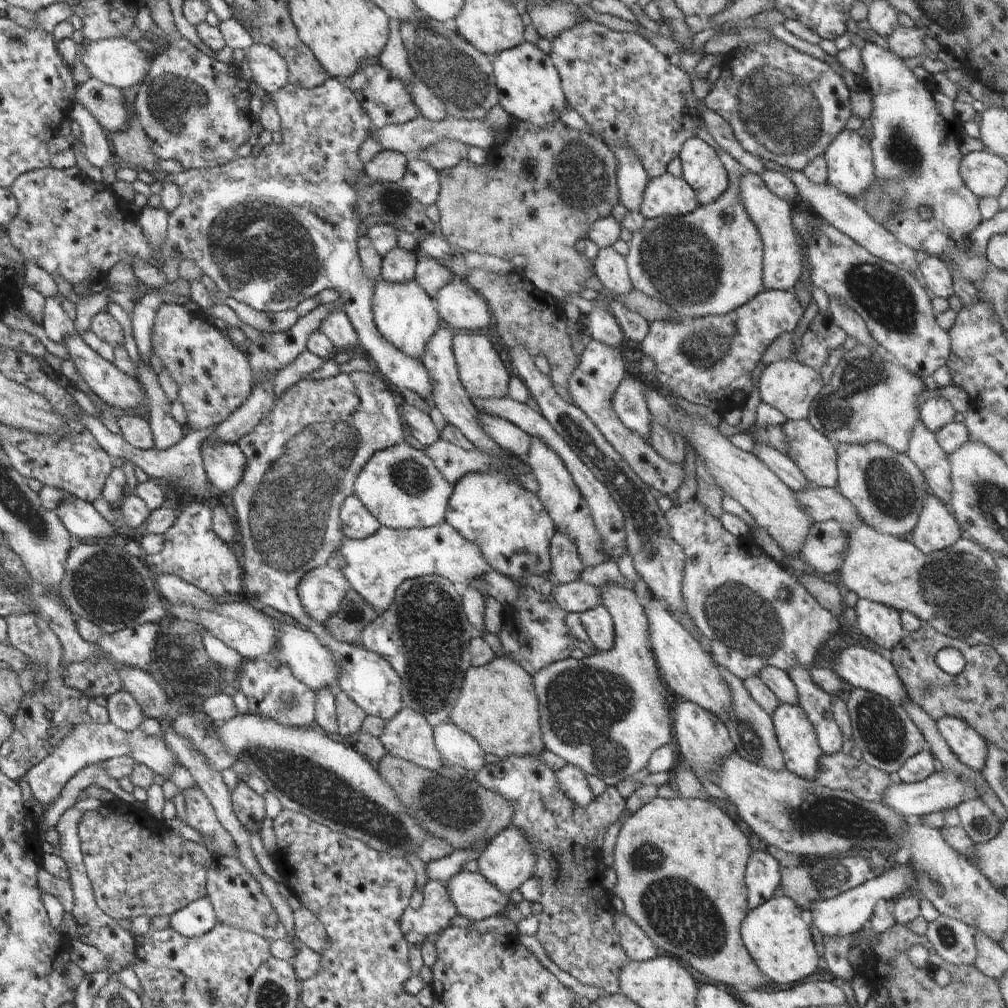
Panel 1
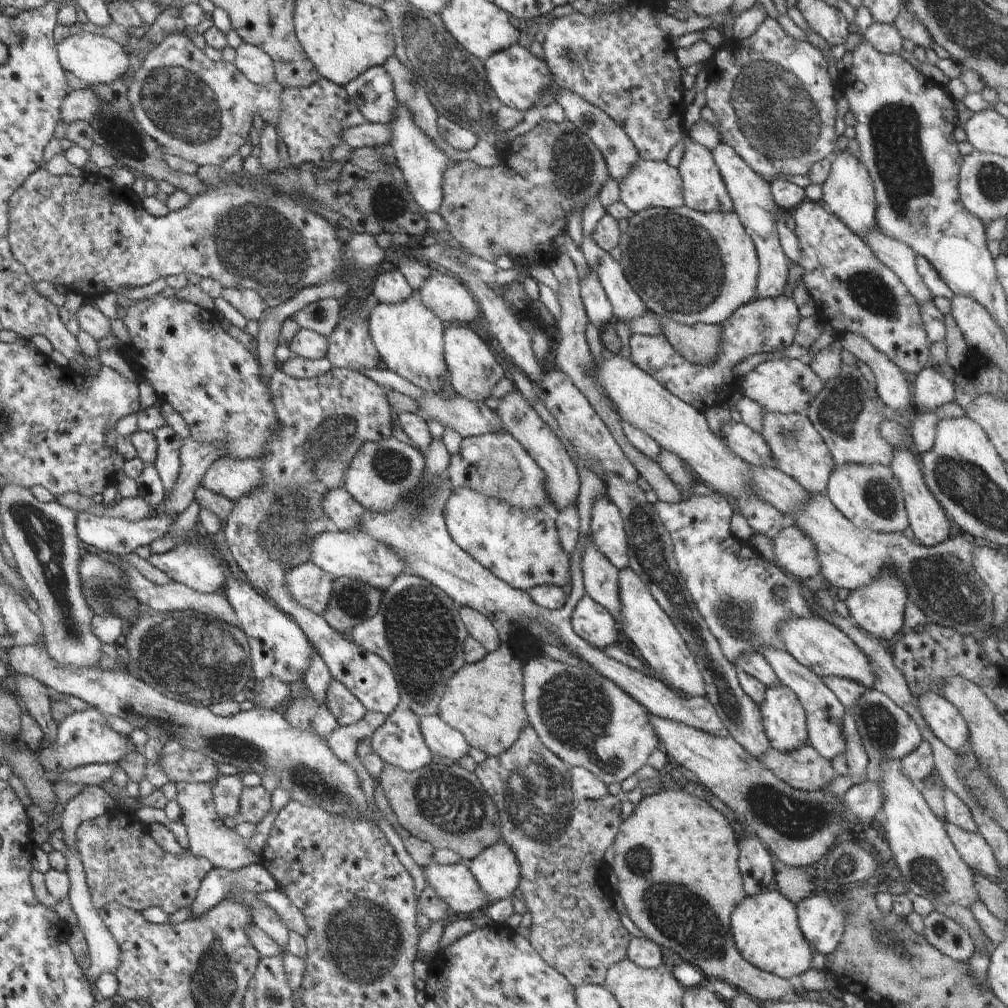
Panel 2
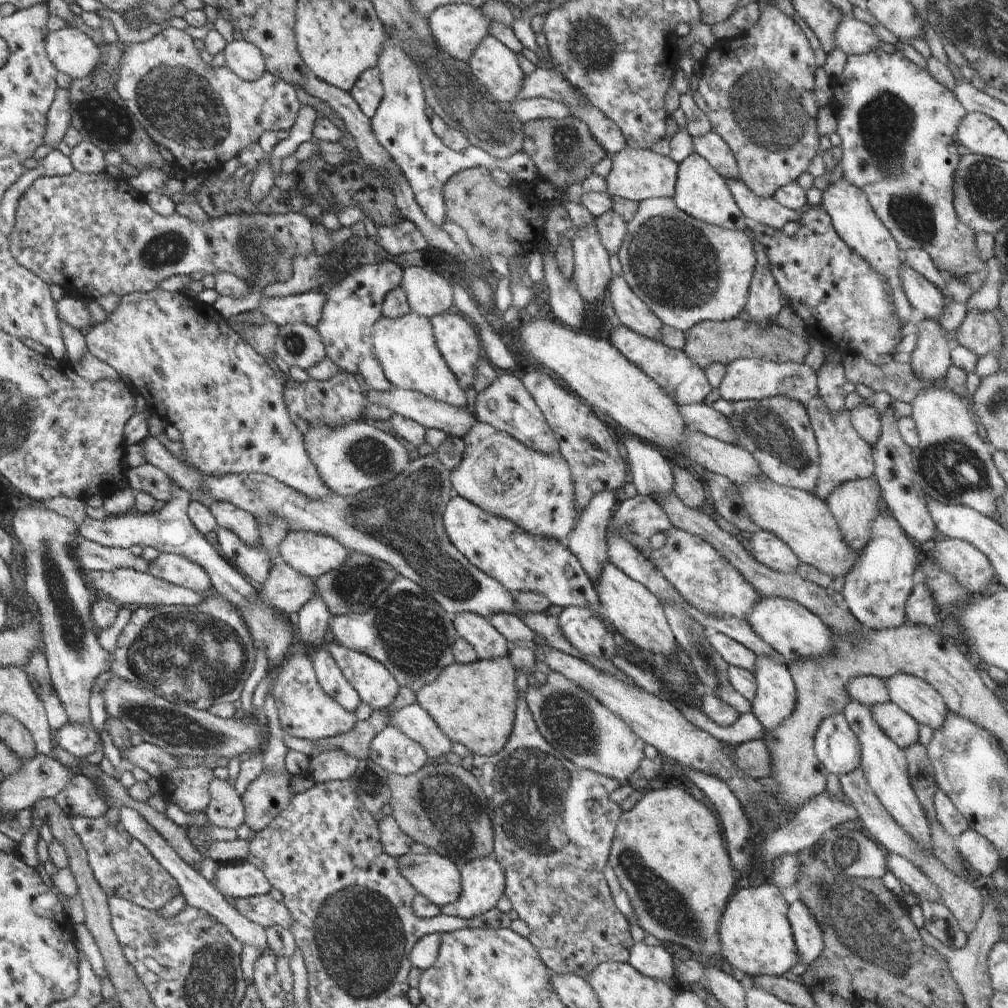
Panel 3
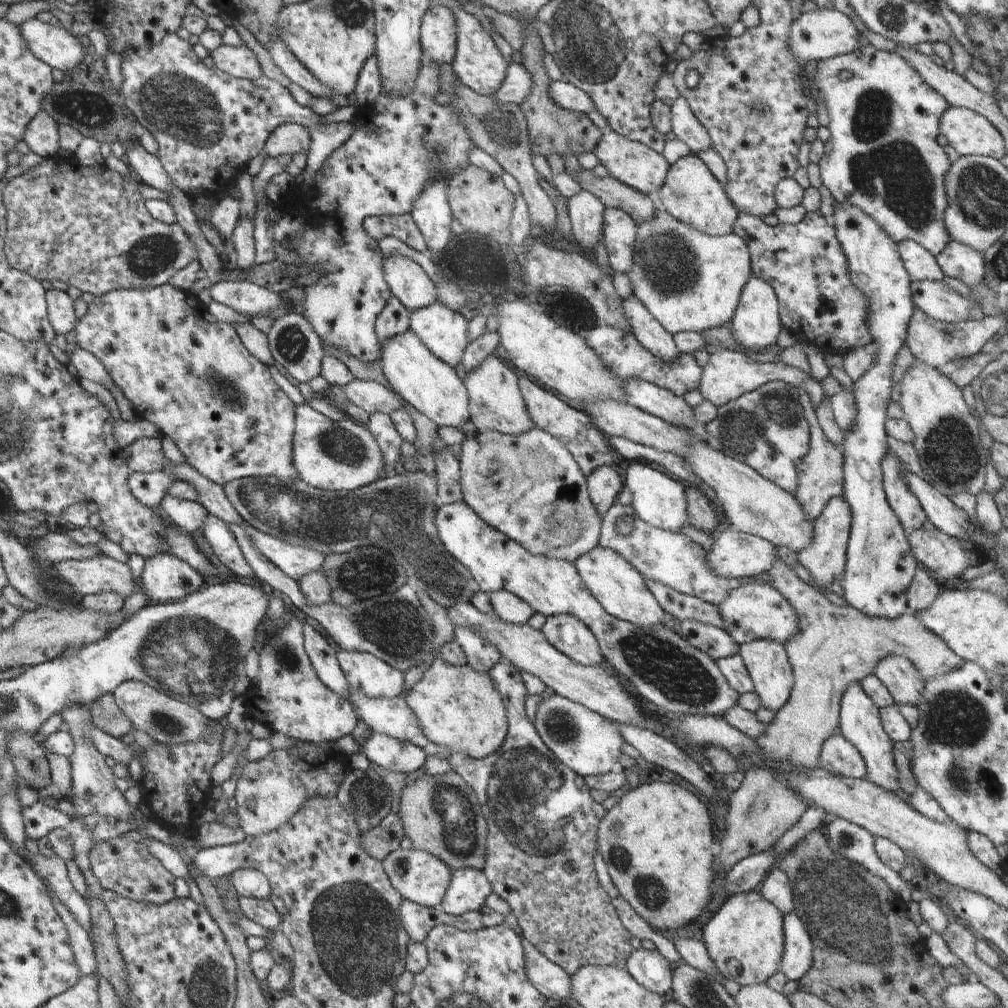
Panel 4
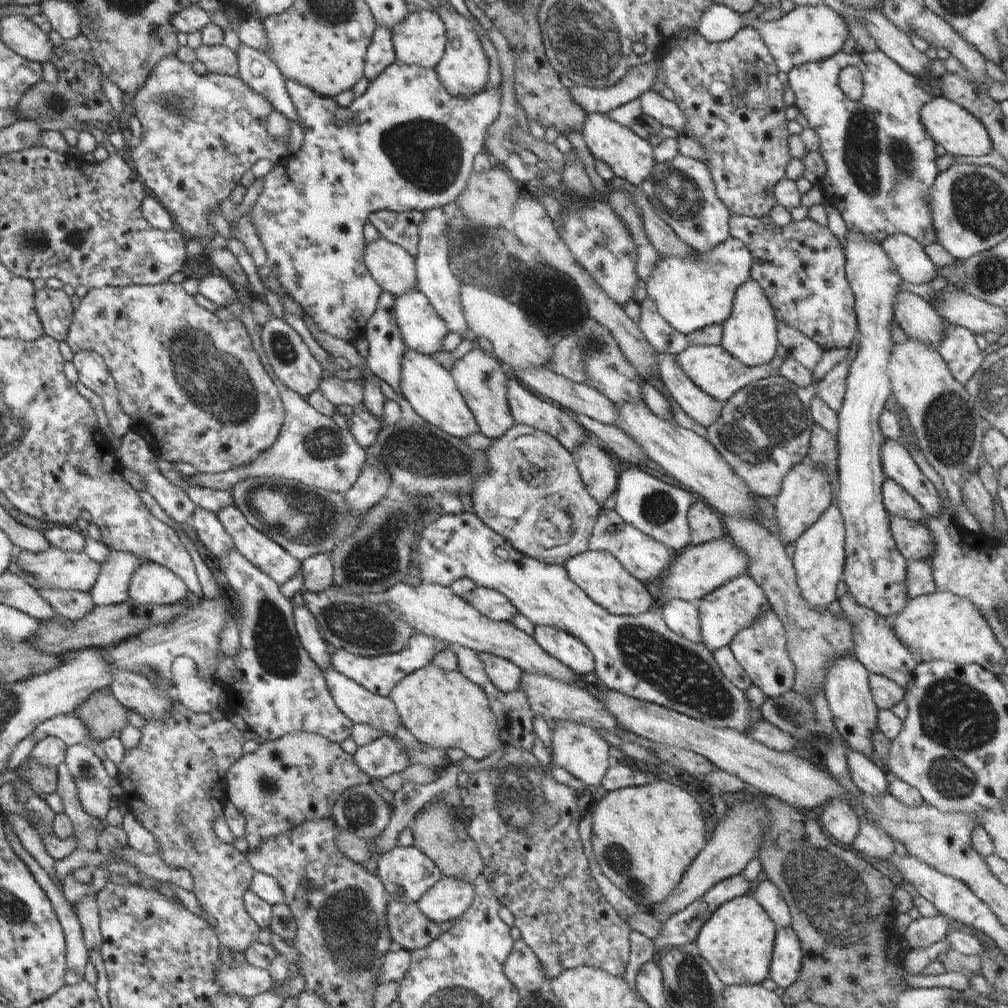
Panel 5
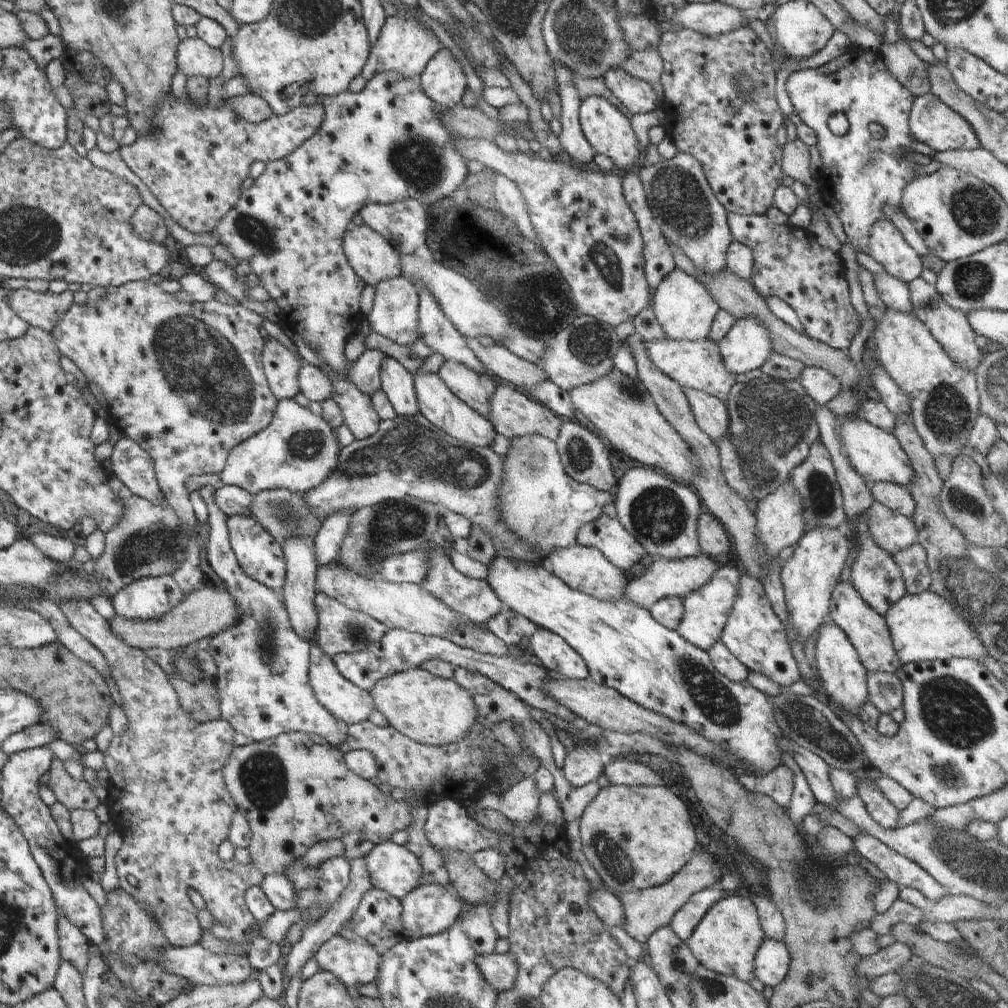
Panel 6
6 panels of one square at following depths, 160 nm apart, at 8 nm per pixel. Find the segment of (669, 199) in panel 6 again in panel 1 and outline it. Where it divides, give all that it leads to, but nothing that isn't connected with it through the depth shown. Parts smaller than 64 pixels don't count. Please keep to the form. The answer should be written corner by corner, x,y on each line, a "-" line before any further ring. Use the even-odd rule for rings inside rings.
697,136
689,138
682,145
679,157
682,164
683,179
695,192
700,205
714,202
726,190
729,181
726,169
716,151
708,143

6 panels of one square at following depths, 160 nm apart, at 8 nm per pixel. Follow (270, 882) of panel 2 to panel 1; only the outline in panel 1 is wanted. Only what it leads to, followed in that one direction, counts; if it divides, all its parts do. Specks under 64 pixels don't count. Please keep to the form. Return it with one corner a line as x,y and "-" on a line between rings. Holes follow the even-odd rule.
206,896
170,916
169,926
183,937
198,938
212,931
217,922
213,904

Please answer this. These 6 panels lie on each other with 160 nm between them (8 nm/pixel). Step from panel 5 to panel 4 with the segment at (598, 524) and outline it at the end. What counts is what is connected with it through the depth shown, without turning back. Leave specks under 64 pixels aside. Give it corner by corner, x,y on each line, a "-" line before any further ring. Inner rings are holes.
616,501
610,510
601,518
601,533
599,545
605,549
618,552
626,562
629,562
644,578
658,581
678,592
699,598
704,602
720,605
727,599
732,590
741,584
736,579
725,579
718,576
708,564
706,550
686,535
656,528
635,516
632,505
622,505
-
620,516
632,516
634,531
630,536
622,536
616,531
616,520

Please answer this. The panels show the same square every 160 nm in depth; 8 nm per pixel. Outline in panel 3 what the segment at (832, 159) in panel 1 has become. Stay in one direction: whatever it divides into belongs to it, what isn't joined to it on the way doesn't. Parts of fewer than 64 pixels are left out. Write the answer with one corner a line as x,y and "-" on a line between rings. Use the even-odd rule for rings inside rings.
842,177
822,192
820,206
830,215
832,224
838,236
867,263
871,264
875,271
878,271
890,283
893,292
893,303
895,311
902,321
903,326
909,323
913,315
913,306
908,302
904,294
901,279
902,253
897,242
890,234
890,231
882,224
876,216
874,209
870,206
867,196
855,184

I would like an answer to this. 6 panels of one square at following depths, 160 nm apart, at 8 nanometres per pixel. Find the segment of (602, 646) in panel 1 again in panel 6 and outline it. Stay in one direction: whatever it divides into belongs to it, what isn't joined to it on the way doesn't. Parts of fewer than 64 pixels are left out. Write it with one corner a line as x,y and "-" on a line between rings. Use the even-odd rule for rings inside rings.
538,627
530,636
530,644
532,652
540,658
546,670
560,672
568,679
589,678
589,670
584,659
554,632

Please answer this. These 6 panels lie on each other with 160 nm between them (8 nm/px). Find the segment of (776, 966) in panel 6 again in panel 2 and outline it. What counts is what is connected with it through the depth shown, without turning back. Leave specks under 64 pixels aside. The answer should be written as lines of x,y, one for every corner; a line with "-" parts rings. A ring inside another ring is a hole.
823,893
801,900
796,908
804,938
819,953
833,953
845,933
847,908
843,905
843,900

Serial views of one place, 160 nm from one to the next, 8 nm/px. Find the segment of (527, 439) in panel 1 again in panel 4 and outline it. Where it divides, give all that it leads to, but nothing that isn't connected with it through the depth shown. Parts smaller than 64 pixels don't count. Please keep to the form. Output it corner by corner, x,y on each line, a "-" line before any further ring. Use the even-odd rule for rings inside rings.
354,378
343,387
343,391
348,402
359,406
370,415
372,413
391,415
396,411
405,411
403,398
376,381
362,381

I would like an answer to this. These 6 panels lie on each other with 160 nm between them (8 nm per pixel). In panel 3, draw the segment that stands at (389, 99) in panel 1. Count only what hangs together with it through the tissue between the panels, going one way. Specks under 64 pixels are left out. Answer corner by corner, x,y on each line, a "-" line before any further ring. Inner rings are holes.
377,67
362,72
356,84
349,90
360,110
371,119
382,102
384,87

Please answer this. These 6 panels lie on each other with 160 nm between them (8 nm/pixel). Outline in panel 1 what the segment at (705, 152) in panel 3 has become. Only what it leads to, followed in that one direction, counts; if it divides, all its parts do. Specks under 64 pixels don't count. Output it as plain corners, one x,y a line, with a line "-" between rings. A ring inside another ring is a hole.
748,172
739,179
739,195
748,216
763,242
763,283
766,289
793,292
802,274
802,247
792,225
792,205
776,196
758,173

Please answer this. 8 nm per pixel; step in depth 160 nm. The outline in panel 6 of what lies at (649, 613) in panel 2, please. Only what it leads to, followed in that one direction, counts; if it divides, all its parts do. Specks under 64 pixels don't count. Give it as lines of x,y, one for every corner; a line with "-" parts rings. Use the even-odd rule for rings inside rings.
578,544
568,548
554,548
548,552
546,560
549,571
566,586
585,593
597,600
625,600
624,586
626,586
626,572
611,564
596,548
588,548

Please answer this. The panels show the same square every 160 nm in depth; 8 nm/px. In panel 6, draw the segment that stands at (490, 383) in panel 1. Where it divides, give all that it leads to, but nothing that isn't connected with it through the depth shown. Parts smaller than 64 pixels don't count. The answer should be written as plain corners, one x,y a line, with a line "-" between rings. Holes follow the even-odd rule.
404,276
386,278
374,284
375,294
373,305
365,316
372,330
400,346
410,346
418,341
418,310
419,297
413,282

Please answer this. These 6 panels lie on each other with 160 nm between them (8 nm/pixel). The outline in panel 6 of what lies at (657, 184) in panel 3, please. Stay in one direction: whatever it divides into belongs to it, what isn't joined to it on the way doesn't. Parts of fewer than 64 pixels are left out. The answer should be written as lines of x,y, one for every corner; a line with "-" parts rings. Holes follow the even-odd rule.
589,95
581,100
579,108
579,122
582,134
596,154
604,154
614,160
615,170
626,173
639,173
638,158
640,158
640,144
630,125
630,118
626,118
618,107
610,104
602,96

